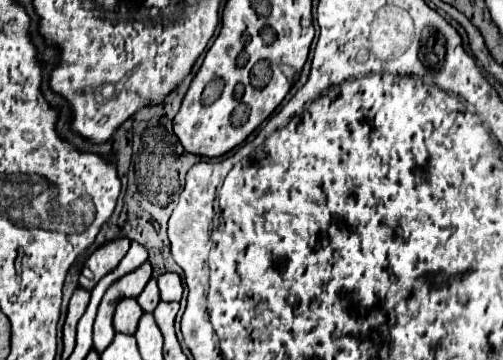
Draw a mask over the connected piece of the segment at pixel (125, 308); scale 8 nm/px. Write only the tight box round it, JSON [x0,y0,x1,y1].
[114,299,144,335]

